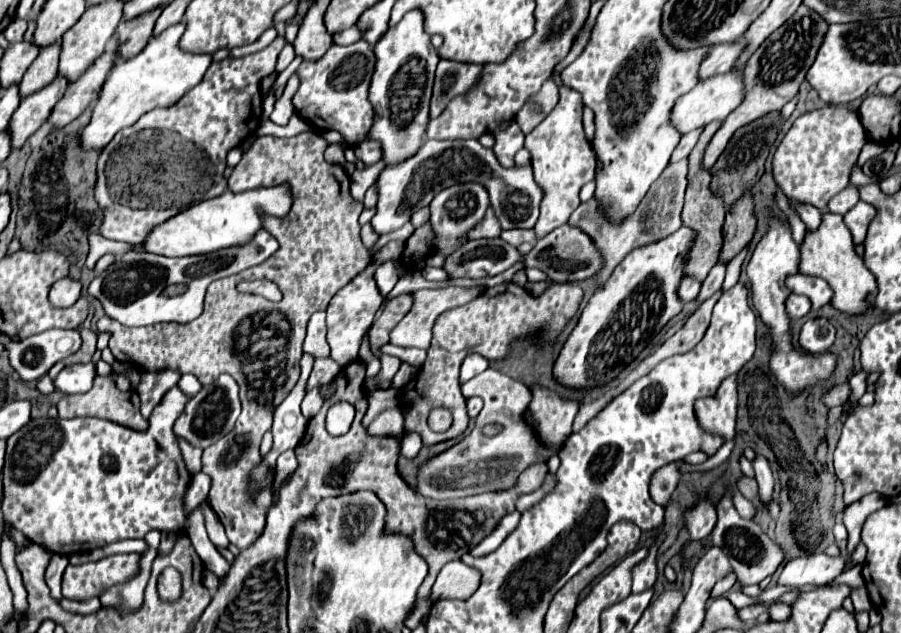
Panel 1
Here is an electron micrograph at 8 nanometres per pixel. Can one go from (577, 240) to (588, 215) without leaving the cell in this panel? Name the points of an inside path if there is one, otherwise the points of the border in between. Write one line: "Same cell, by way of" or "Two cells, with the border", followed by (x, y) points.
Two cells, with the border (568, 224), (582, 229), (596, 243), (596, 248), (599, 248), (604, 266), (596, 272), (594, 277)

